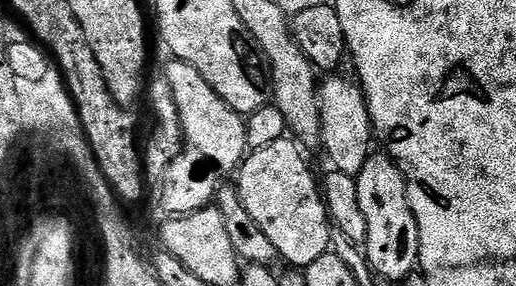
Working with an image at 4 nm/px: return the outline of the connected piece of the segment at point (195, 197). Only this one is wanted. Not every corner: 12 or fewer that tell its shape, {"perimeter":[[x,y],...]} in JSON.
{"perimeter":[[168,61],[183,153],[162,211],[208,207],[249,149],[244,117],[193,70]]}

